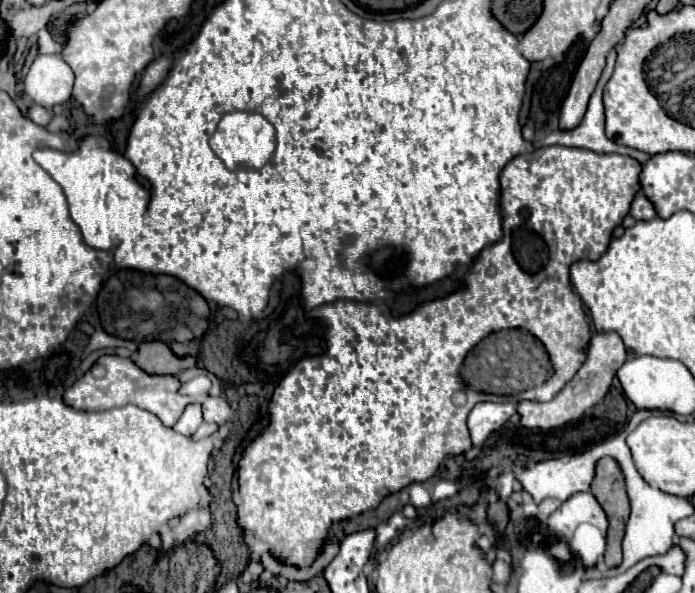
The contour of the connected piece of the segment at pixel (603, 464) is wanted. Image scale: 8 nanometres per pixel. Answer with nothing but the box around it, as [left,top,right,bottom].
[591,457,629,567]

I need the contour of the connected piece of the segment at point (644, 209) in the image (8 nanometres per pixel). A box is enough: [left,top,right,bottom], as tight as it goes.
[631,193,657,221]

